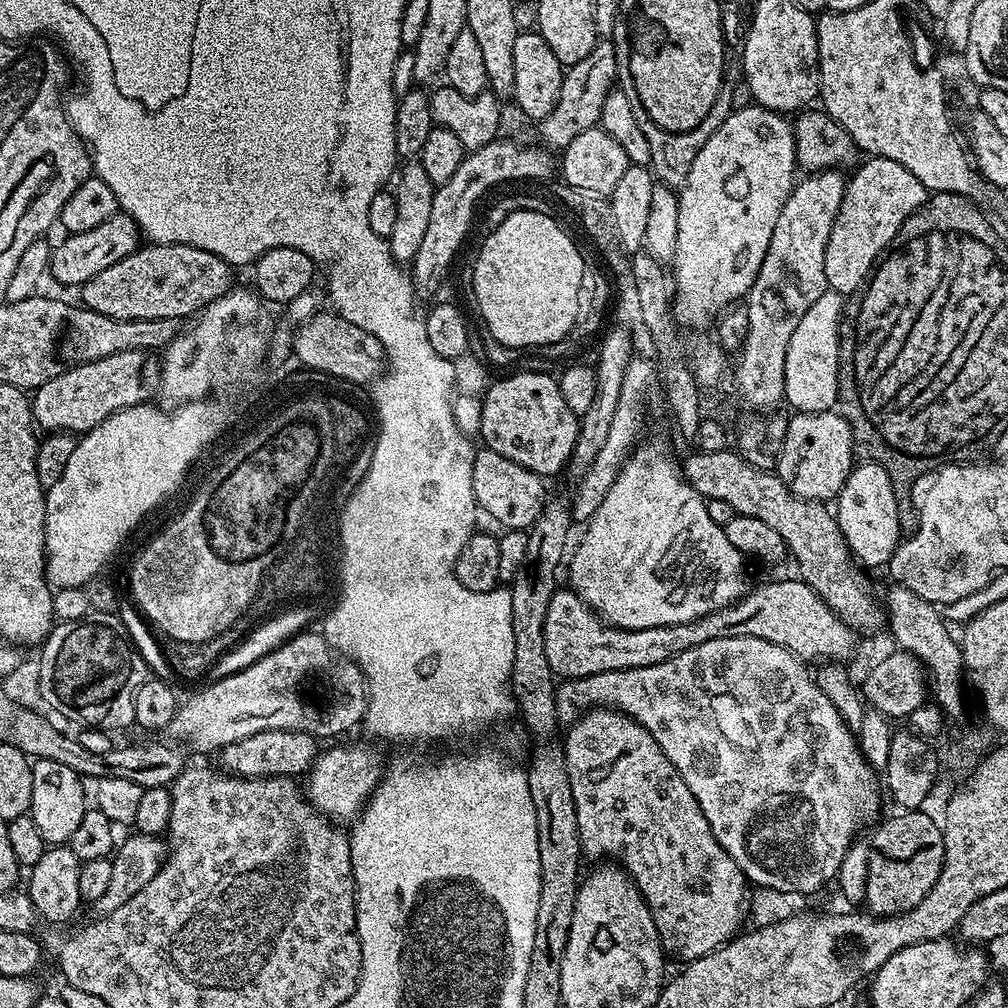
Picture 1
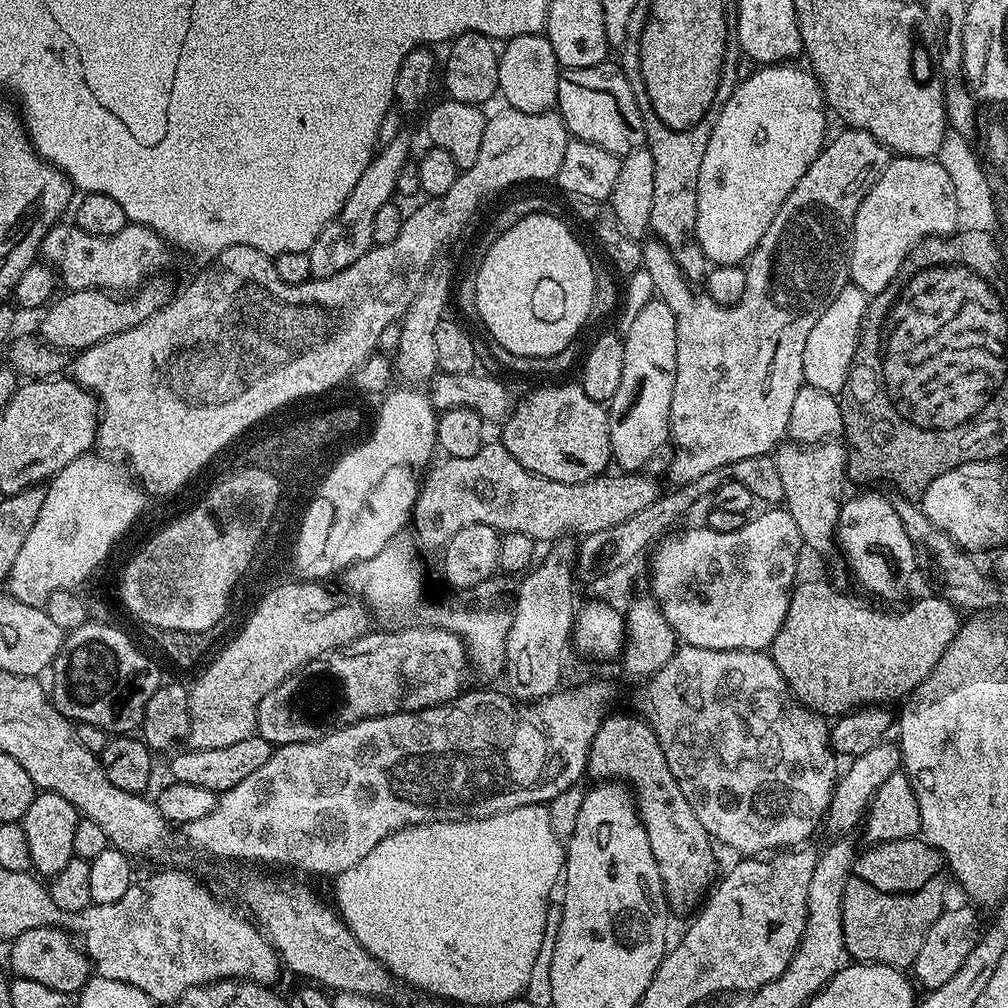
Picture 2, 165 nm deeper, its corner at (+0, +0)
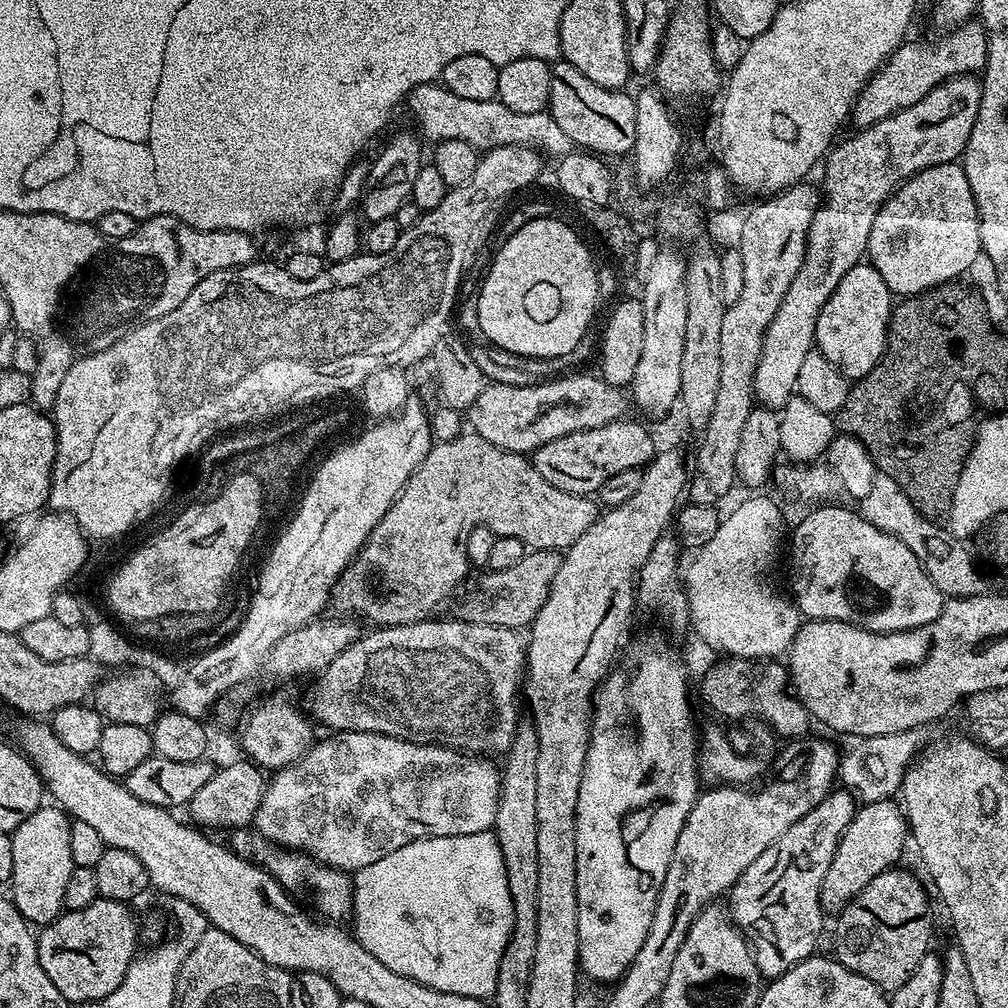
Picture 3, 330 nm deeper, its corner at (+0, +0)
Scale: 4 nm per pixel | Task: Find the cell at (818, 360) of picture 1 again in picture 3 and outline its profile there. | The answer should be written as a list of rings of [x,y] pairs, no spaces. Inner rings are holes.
[[[871,263],[856,264],[838,282],[838,290],[822,306],[816,323],[815,351],[825,356],[849,382],[861,380],[882,358],[888,345],[888,319],[892,317],[894,297]]]

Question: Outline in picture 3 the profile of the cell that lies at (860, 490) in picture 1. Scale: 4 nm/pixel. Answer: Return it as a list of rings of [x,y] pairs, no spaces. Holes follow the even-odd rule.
[[[816,506],[809,516],[804,516],[796,524],[796,529],[791,529],[790,544],[792,540],[792,592],[791,599],[797,608],[800,609],[801,617],[808,620],[837,620],[838,622],[846,622],[847,624],[856,624],[860,628],[865,628],[871,632],[901,632],[902,630],[910,630],[918,626],[926,626],[930,622],[934,622],[934,618],[938,618],[938,614],[942,614],[946,603],[946,597],[943,592],[938,590],[938,586],[930,580],[930,574],[926,574],[926,570],[918,562],[918,558],[914,558],[914,554],[910,554],[910,550],[906,550],[906,546],[902,542],[898,542],[898,538],[894,538],[890,534],[886,534],[860,515],[859,511],[852,512],[848,506]]]

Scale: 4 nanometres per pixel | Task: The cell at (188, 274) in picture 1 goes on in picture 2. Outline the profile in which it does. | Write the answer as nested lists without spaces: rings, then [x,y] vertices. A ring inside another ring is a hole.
[[[154,278],[141,285],[133,296],[115,298],[105,289],[83,288],[80,291],[70,290],[59,296],[45,309],[40,324],[39,335],[45,343],[64,352],[84,351],[100,340],[113,337],[122,330],[140,325],[146,318],[152,317],[170,301],[174,288],[164,280]]]

